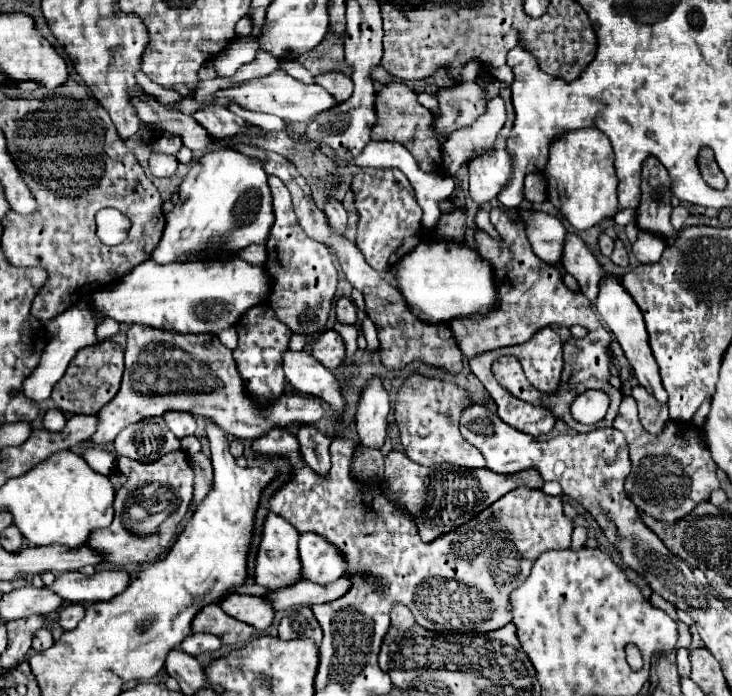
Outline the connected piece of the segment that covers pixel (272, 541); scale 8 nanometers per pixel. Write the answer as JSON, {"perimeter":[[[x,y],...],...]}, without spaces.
{"perimeter":[[[270,512],[268,520],[264,522],[264,534],[256,558],[256,582],[268,588],[286,588],[286,584],[296,584],[302,580],[302,564],[298,560],[298,536],[300,532],[280,518],[278,514]]]}

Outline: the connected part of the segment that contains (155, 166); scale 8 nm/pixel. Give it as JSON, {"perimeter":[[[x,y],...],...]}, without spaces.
{"perimeter":[[[154,151],[151,152],[148,163],[154,176],[172,176],[178,166],[175,155],[160,154],[160,152]]]}

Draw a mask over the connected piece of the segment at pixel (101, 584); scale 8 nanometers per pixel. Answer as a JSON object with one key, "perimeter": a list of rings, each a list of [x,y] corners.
{"perimeter":[[[100,570],[92,576],[80,572],[64,572],[50,586],[64,602],[98,602],[118,596],[130,584],[126,570]]]}

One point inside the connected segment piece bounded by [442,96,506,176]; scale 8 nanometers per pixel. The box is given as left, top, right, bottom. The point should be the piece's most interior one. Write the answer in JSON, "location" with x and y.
{"location":[467,143]}

